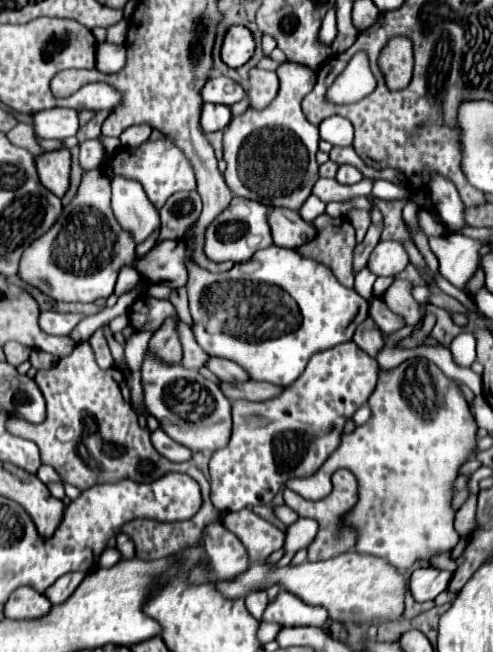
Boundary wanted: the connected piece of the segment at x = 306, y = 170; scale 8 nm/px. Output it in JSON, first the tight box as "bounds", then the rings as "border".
{"bounds":[222,62,320,210],"border":[[[292,62],[280,64],[276,68],[276,74],[280,78],[280,90],[278,96],[272,100],[272,104],[266,106],[264,110],[246,110],[224,128],[222,146],[224,146],[224,160],[228,164],[224,172],[224,180],[234,196],[256,200],[264,206],[282,206],[288,210],[300,210],[300,206],[312,194],[312,186],[318,180],[316,152],[318,152],[320,136],[318,136],[318,128],[306,120],[301,108],[302,98],[314,88],[316,74],[310,68]]]}

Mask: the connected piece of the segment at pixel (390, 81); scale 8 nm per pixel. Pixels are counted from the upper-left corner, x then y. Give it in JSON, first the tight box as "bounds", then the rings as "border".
{"bounds":[378,38,412,90],"border":[[[392,38],[380,52],[378,68],[384,76],[388,90],[400,90],[408,86],[412,78],[412,42],[406,38]]]}

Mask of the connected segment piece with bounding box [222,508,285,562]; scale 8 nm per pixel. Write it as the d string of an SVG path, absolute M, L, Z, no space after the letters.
M244 508L240 512L230 512L222 522L242 540L252 562L264 562L284 544L284 532L256 516L252 510Z

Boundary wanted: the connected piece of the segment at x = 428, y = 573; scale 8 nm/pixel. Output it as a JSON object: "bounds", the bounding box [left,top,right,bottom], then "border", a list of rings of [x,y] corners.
{"bounds":[410,568,452,602],"border":[[[418,568],[412,572],[410,578],[410,592],[416,602],[434,600],[440,592],[448,588],[452,572],[438,570],[438,568]]]}

